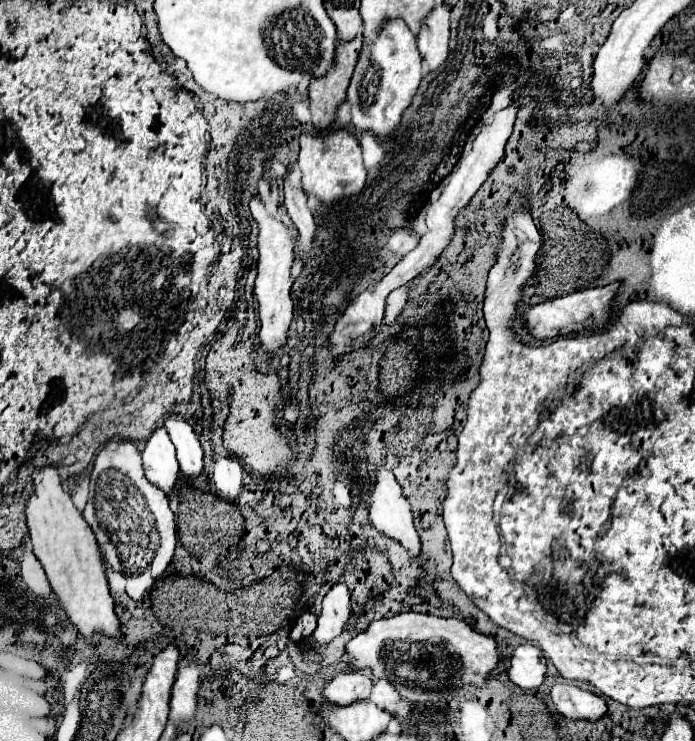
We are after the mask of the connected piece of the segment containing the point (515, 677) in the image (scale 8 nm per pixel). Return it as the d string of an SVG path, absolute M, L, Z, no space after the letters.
M522 644L510 656L508 676L520 688L538 688L546 678L546 658L536 646Z

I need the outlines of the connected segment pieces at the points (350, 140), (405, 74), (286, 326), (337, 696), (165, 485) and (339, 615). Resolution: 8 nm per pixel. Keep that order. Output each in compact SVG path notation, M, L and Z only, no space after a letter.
M330 130L324 134L302 134L298 168L302 172L302 190L320 204L334 204L356 196L366 186L366 170L362 166L362 148L350 130Z
M400 20L384 22L380 38L372 46L362 48L356 72L348 88L352 130L358 136L364 132L372 132L376 138L388 140L400 126L402 114L412 104L412 98L420 82L422 82L422 64L414 34Z
M250 200L250 212L260 226L260 236L258 236L260 258L258 258L258 276L254 286L254 294L258 298L258 314L260 314L260 342L264 354L274 356L282 346L286 346L290 336L290 324L294 318L294 306L290 298L290 290L294 282L290 276L290 268L294 260L294 252L292 252L294 242L292 242L292 232L282 222L268 216L262 200Z
M344 672L344 674L336 674L326 684L322 694L330 702L344 706L370 698L370 690L372 690L372 680L368 676L364 676L362 672Z
M164 426L156 428L152 436L144 442L142 462L146 478L152 484L156 484L166 494L166 498L178 494L178 478L180 478L178 458Z
M340 580L330 588L330 592L322 600L322 614L318 618L318 626L314 630L314 640L318 644L328 644L336 636L340 636L346 628L346 622L352 618L350 606L350 592Z

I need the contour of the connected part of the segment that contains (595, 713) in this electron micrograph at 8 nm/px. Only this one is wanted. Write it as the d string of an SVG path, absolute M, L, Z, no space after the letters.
M556 684L552 686L552 702L556 704L558 712L566 718L588 718L598 720L606 714L606 702L602 696L594 694L592 690L580 688L576 684Z

